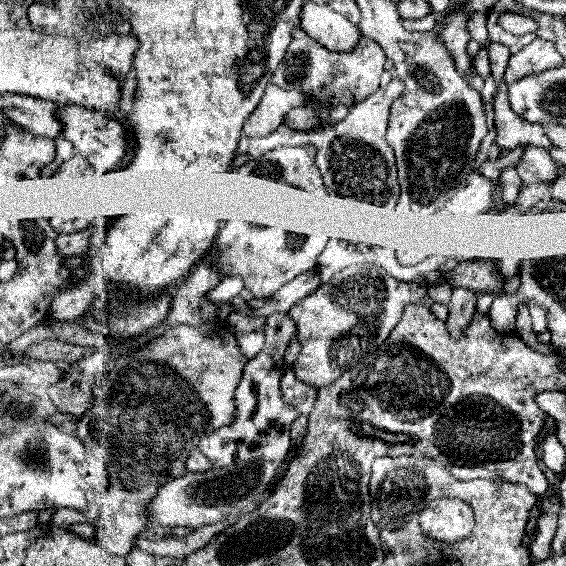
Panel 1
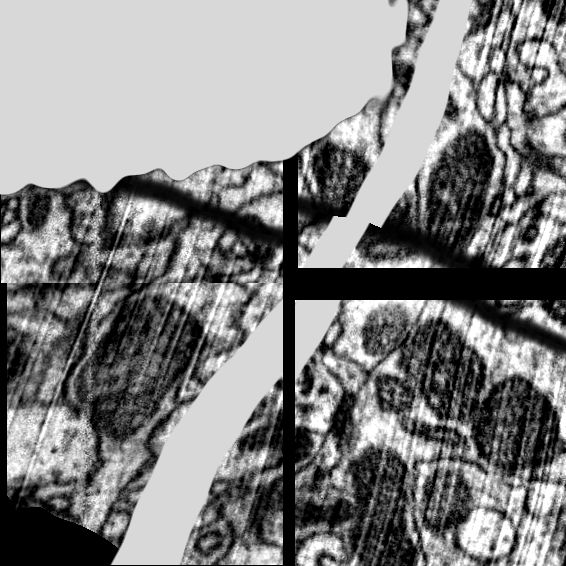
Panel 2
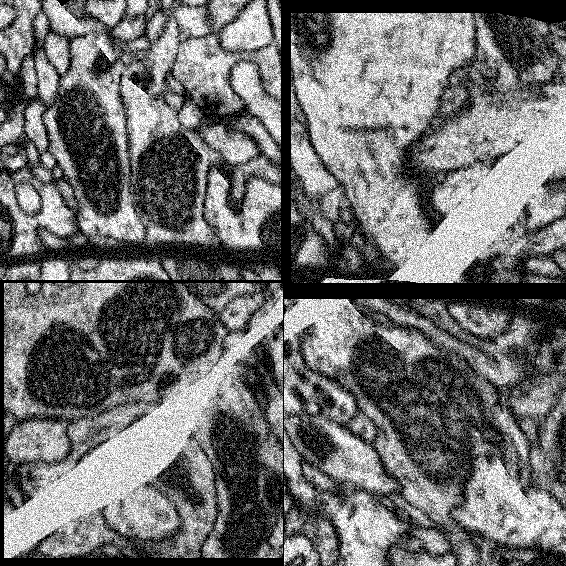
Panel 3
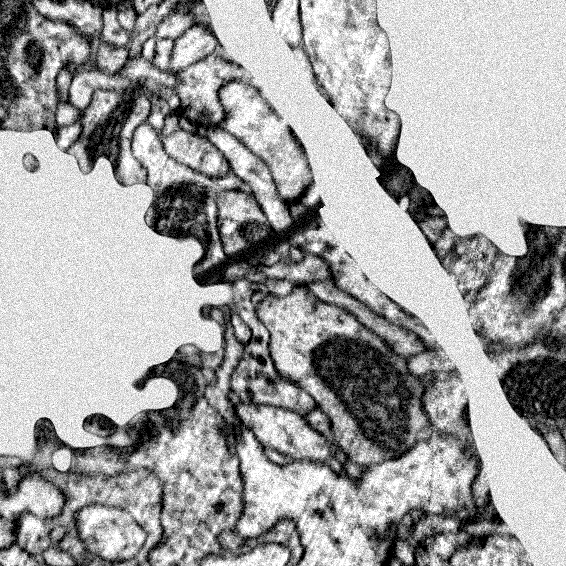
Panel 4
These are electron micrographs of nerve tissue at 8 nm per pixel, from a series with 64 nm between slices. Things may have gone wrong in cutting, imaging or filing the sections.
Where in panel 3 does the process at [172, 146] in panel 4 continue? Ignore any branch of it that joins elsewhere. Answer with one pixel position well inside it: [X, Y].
[235, 147]

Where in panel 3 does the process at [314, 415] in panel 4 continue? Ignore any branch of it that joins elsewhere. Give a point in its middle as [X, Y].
[361, 427]

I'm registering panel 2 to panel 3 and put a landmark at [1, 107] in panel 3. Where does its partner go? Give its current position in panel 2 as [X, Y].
[545, 146]

